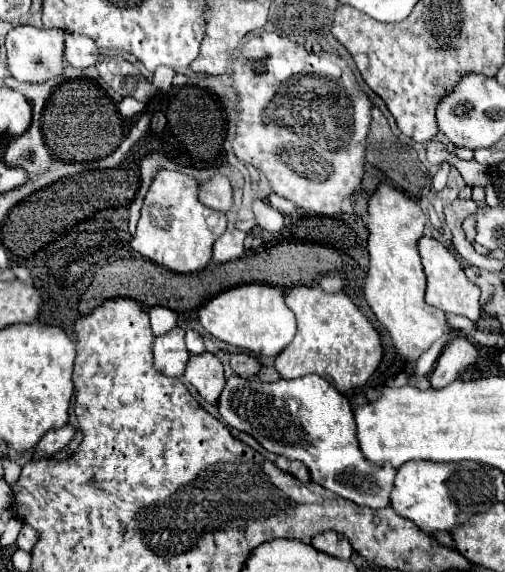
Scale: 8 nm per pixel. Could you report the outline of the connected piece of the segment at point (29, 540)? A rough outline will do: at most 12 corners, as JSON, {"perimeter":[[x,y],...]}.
{"perimeter":[[22,526],[18,548],[32,550],[38,542],[38,532],[32,526]]}

